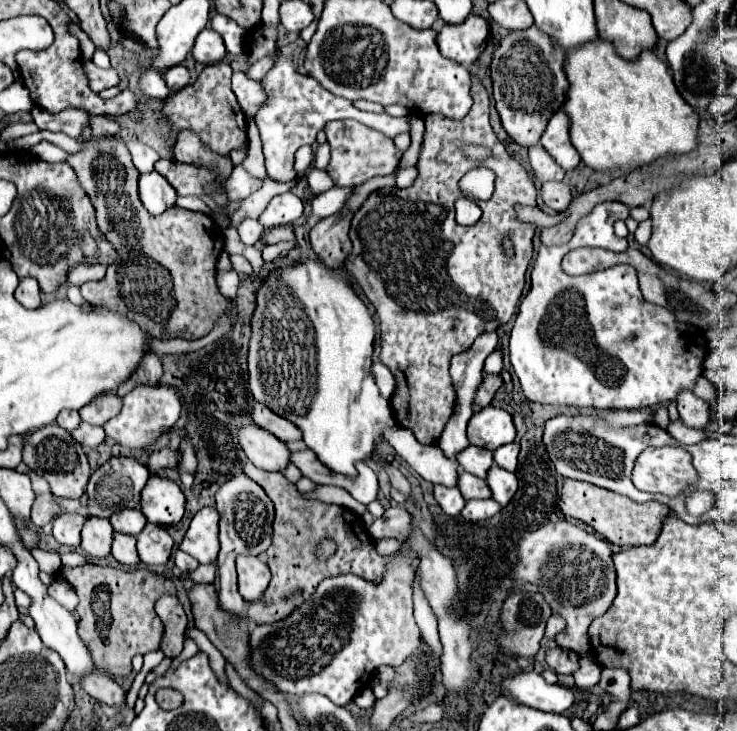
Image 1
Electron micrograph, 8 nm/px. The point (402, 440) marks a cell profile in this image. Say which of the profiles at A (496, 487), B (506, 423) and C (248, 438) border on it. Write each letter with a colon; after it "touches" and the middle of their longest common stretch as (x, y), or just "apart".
A: apart
B: apart
C: apart

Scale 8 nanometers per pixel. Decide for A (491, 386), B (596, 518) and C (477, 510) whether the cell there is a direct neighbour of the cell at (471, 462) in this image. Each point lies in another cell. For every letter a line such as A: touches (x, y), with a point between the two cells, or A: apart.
A: apart
B: apart
C: apart

